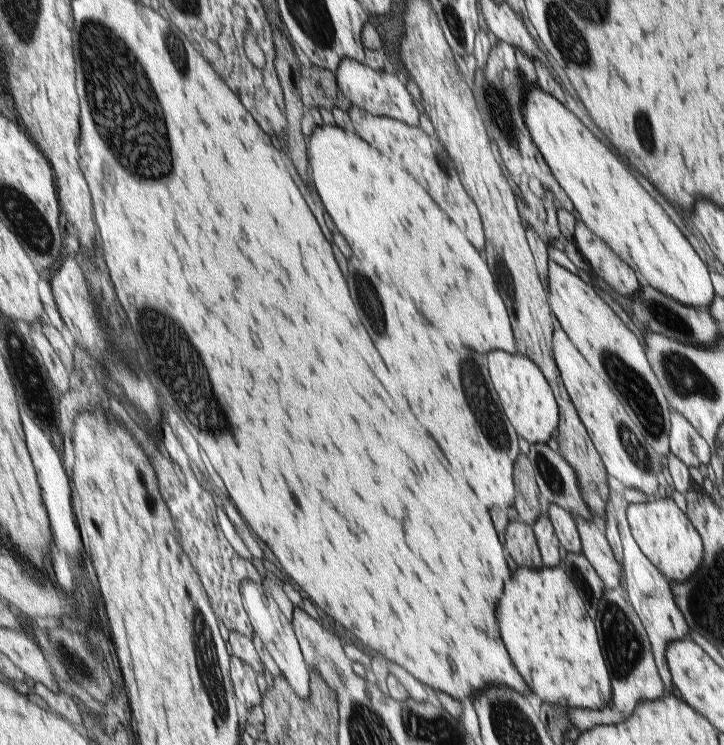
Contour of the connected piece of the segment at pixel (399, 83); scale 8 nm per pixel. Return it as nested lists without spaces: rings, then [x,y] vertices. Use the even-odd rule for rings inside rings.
[[[354,59],[344,61],[337,75],[340,88],[352,100],[354,107],[361,108],[378,118],[391,118],[404,122],[408,126],[418,126],[418,110],[414,106],[414,100],[412,100],[410,92],[406,90],[404,81],[400,80],[398,76],[388,74],[388,72],[372,70],[372,67]]]

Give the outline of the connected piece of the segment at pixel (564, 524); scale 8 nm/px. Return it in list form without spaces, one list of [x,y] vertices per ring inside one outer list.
[[[545,504],[544,509],[552,519],[556,534],[559,535],[560,544],[568,550],[568,553],[582,553],[581,538],[571,512],[560,508],[557,504]]]

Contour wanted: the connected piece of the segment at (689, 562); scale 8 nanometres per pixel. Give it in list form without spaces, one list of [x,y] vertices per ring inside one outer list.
[[[657,495],[643,504],[628,504],[626,514],[636,544],[644,556],[664,574],[664,578],[671,582],[690,580],[692,574],[700,568],[704,554],[703,542],[698,530],[676,501]]]

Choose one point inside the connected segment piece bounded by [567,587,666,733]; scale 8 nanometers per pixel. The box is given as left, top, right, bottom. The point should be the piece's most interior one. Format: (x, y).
(626, 648)

